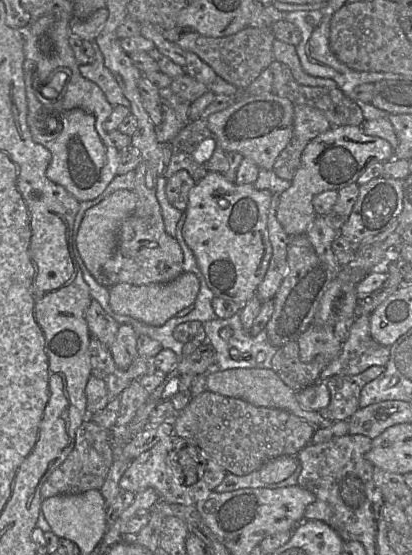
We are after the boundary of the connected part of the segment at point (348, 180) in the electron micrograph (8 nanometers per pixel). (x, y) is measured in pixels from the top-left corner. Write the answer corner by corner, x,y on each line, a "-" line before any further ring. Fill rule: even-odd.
331,127
305,147
300,165
291,186
279,195
276,216
285,232
291,237
306,234
318,216
313,207
314,196
329,190
337,190
357,183
366,168
374,162
386,162
394,158
390,143
380,137
366,135
362,127

